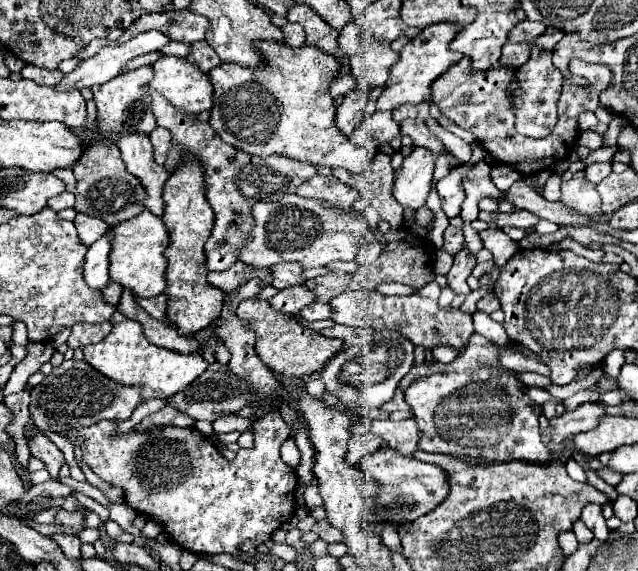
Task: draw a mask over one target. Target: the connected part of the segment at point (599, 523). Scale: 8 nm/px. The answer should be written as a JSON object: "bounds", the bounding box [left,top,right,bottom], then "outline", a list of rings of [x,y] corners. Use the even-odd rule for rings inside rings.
{"bounds":[580,504,610,540],"outline":[[[588,504],[584,510],[582,510],[582,518],[580,518],[592,532],[594,532],[594,538],[598,540],[606,540],[610,530],[606,526],[606,520],[602,516],[602,508],[598,504]]]}

